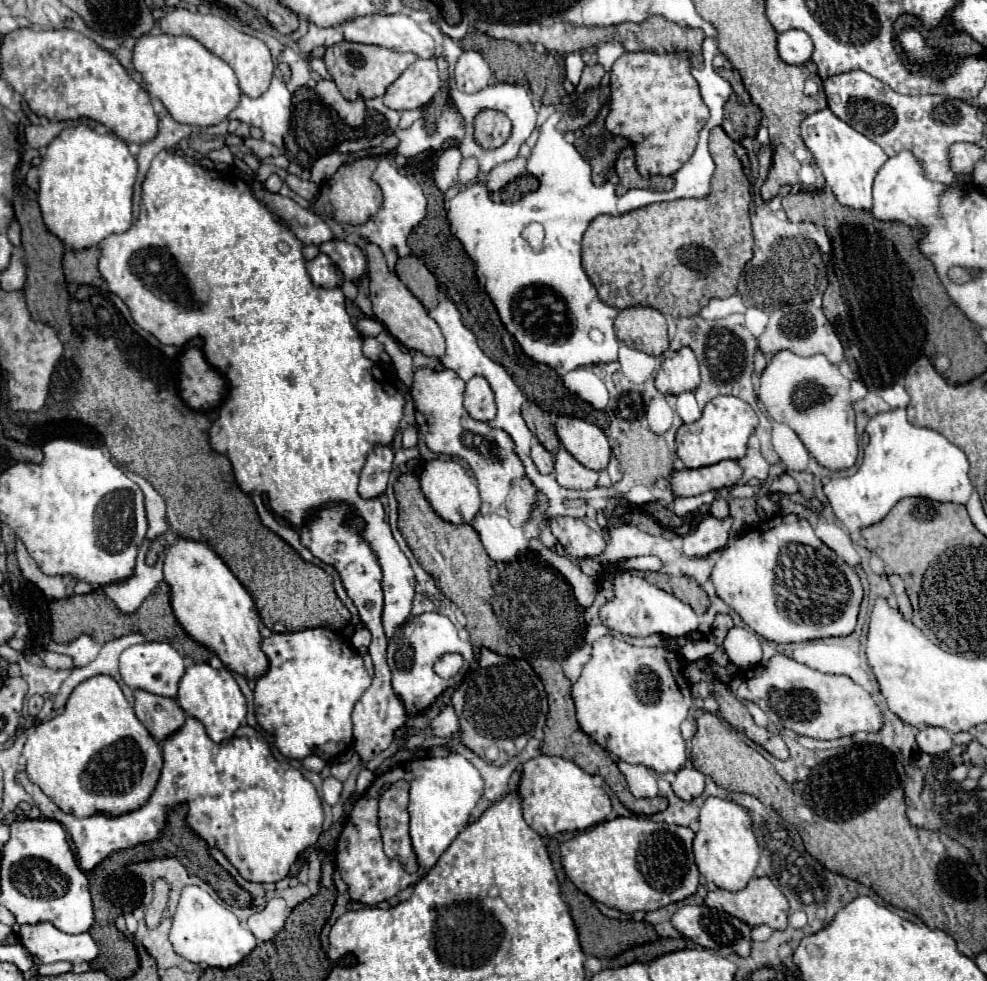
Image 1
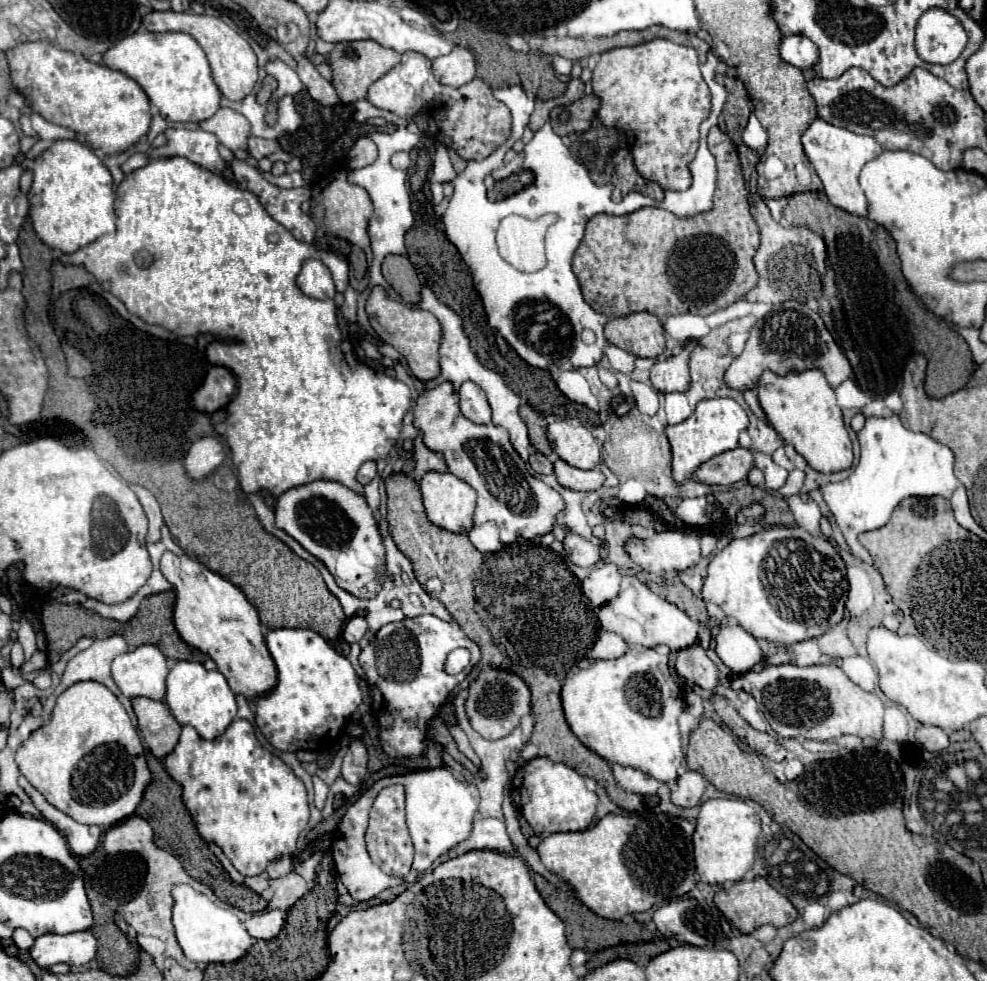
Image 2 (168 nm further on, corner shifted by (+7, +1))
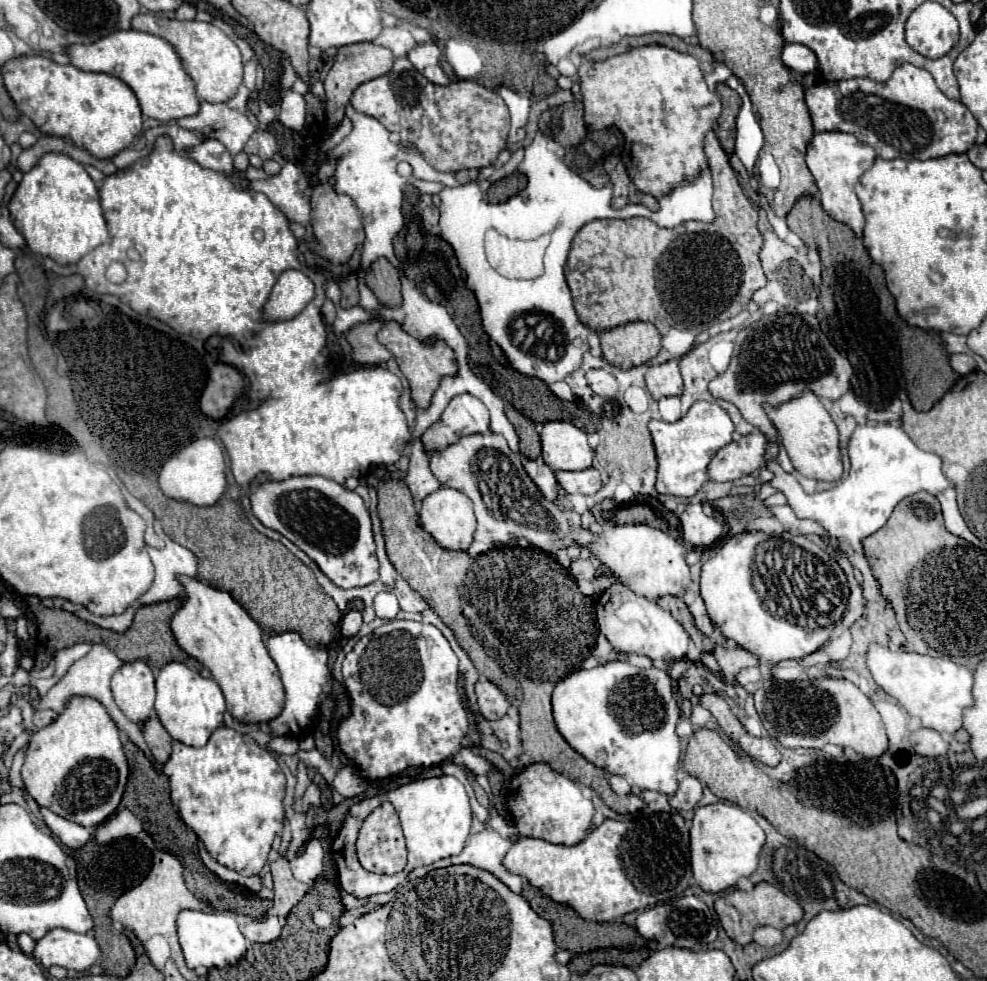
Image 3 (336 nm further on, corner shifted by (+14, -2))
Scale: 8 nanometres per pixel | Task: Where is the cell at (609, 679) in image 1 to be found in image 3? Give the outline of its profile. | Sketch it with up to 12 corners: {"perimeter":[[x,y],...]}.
{"perimeter":[[580,669],[552,693],[596,767],[672,795],[680,709],[668,673]]}

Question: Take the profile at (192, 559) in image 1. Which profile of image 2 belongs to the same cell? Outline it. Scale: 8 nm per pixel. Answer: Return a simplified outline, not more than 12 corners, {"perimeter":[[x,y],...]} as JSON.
{"perimeter":[[165,552],[173,618],[233,694],[277,686],[257,610],[229,580]]}

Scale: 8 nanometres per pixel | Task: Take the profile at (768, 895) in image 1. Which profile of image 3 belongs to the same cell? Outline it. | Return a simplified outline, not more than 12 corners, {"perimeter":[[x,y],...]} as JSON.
{"perimeter":[[770,883],[714,901],[726,935],[748,945],[756,927],[798,923],[802,907]]}

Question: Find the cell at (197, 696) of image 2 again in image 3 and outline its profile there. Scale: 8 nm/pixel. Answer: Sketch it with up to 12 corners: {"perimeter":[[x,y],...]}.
{"perimeter":[[184,663],[156,677],[156,715],[184,745],[222,725],[224,695]]}

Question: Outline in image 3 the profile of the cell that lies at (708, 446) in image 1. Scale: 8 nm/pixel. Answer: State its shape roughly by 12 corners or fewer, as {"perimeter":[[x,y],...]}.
{"perimeter":[[696,401],[680,421],[650,421],[656,491],[692,497],[732,441],[728,411]]}

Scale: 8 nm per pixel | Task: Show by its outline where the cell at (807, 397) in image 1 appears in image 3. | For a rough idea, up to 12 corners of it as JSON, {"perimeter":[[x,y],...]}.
{"perimeter":[[816,393],[766,405],[798,473],[842,477],[838,429]]}

